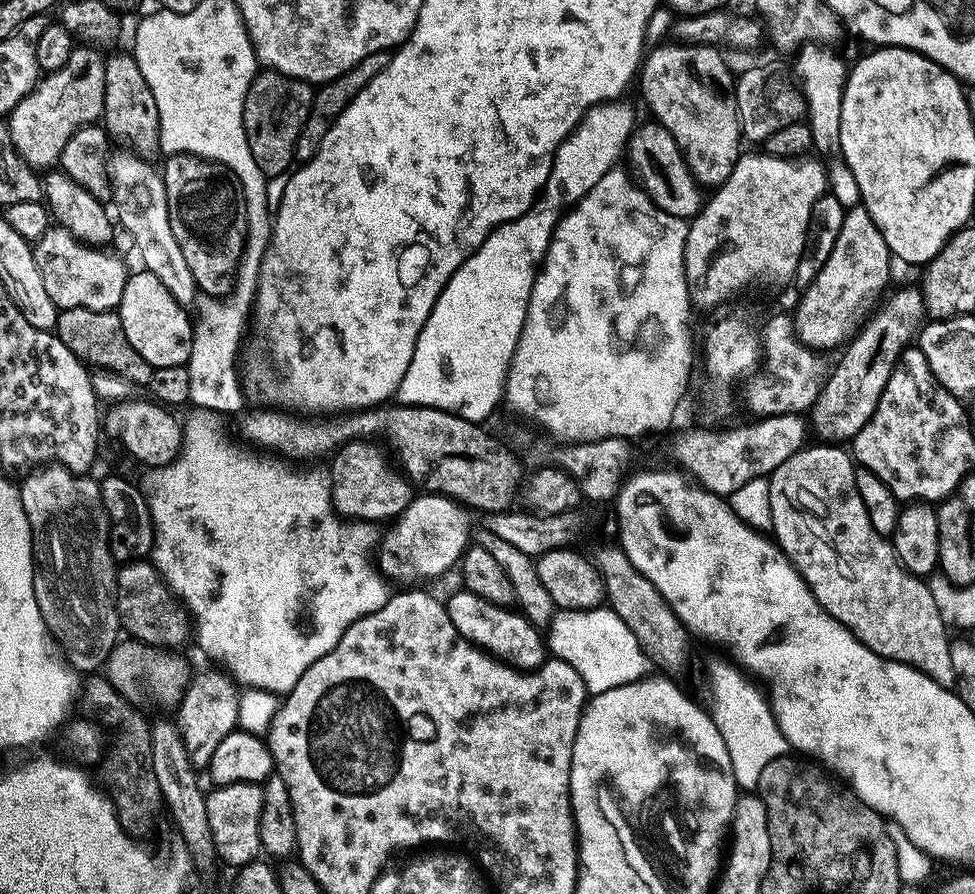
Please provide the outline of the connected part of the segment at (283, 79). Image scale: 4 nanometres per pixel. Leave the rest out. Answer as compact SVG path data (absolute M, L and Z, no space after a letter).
M260 70L252 79L244 99L244 129L250 154L254 154L254 162L258 162L258 170L262 170L265 176L283 177L293 167L298 134L312 109L313 95L313 85L307 80L281 72Z

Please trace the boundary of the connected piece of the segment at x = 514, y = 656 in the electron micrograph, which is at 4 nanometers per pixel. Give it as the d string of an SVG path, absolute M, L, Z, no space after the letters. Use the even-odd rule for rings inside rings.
M459 590L446 600L450 622L470 643L484 649L504 664L521 670L535 670L544 663L544 640L541 629L533 626L519 611L508 606L491 604L486 598L467 590ZM512 611L512 612L511 612Z

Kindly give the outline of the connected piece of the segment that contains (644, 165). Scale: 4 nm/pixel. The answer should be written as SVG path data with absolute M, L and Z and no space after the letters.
M655 122L644 124L641 128L639 125L626 145L626 156L627 159L632 159L630 166L637 172L635 175L638 177L640 187L662 211L685 222L700 215L700 210L706 203L705 193L700 193L701 185L692 175L674 138L662 125Z

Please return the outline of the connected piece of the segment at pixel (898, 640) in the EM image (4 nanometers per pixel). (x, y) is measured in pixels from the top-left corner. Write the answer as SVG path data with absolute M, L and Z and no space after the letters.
M832 444L805 446L786 458L786 462L767 477L766 502L772 515L771 531L776 532L775 543L794 565L821 608L844 628L849 628L865 646L874 650L874 654L887 661L909 664L943 688L952 688L956 675L954 662L950 662L949 629L934 602L931 587L927 583L924 585L921 577L907 572L900 565L891 543L870 526L866 506L862 506L862 498L856 489L857 465L845 449L844 452Z

